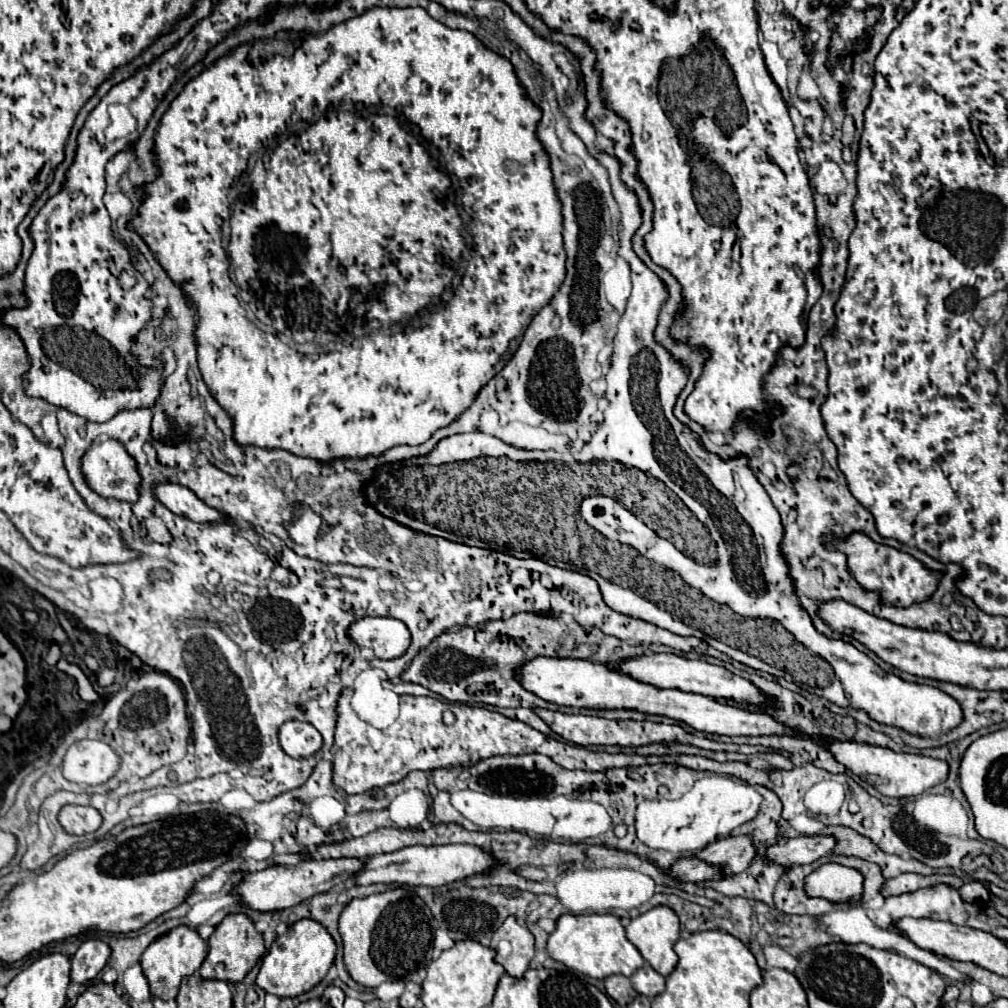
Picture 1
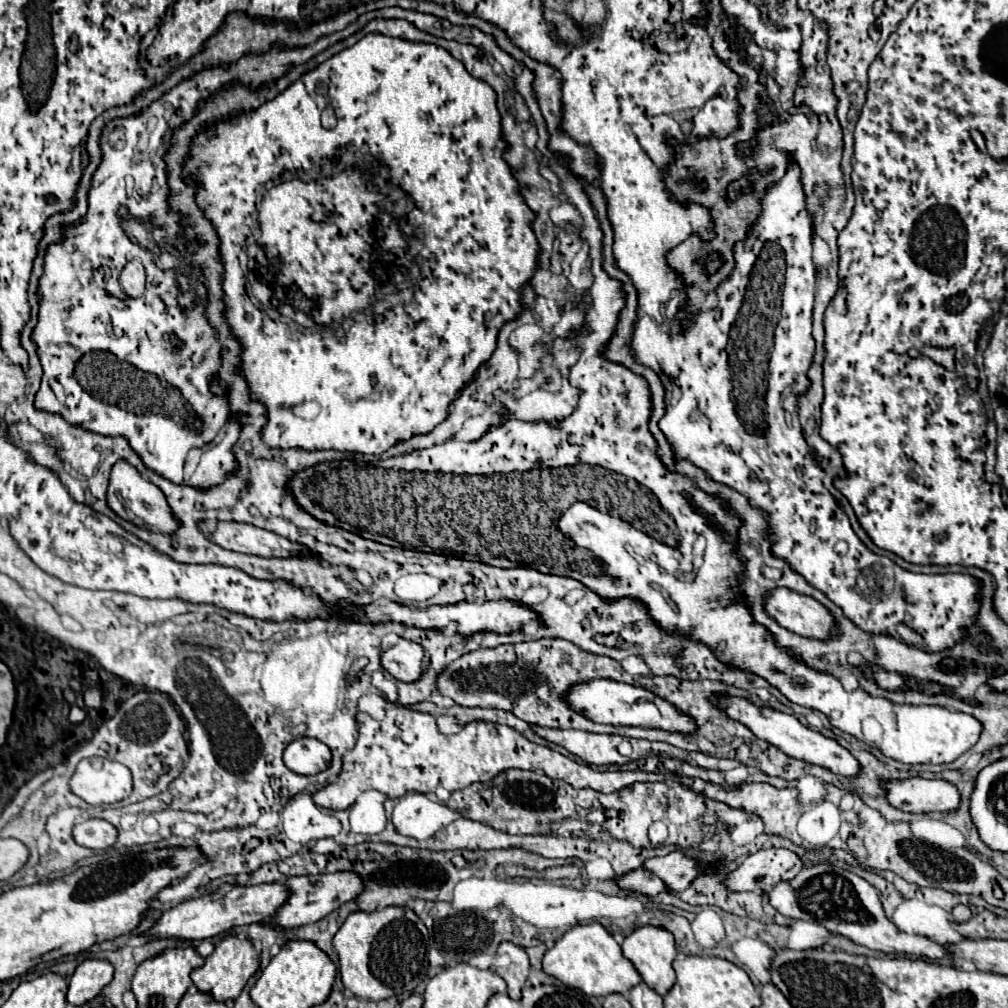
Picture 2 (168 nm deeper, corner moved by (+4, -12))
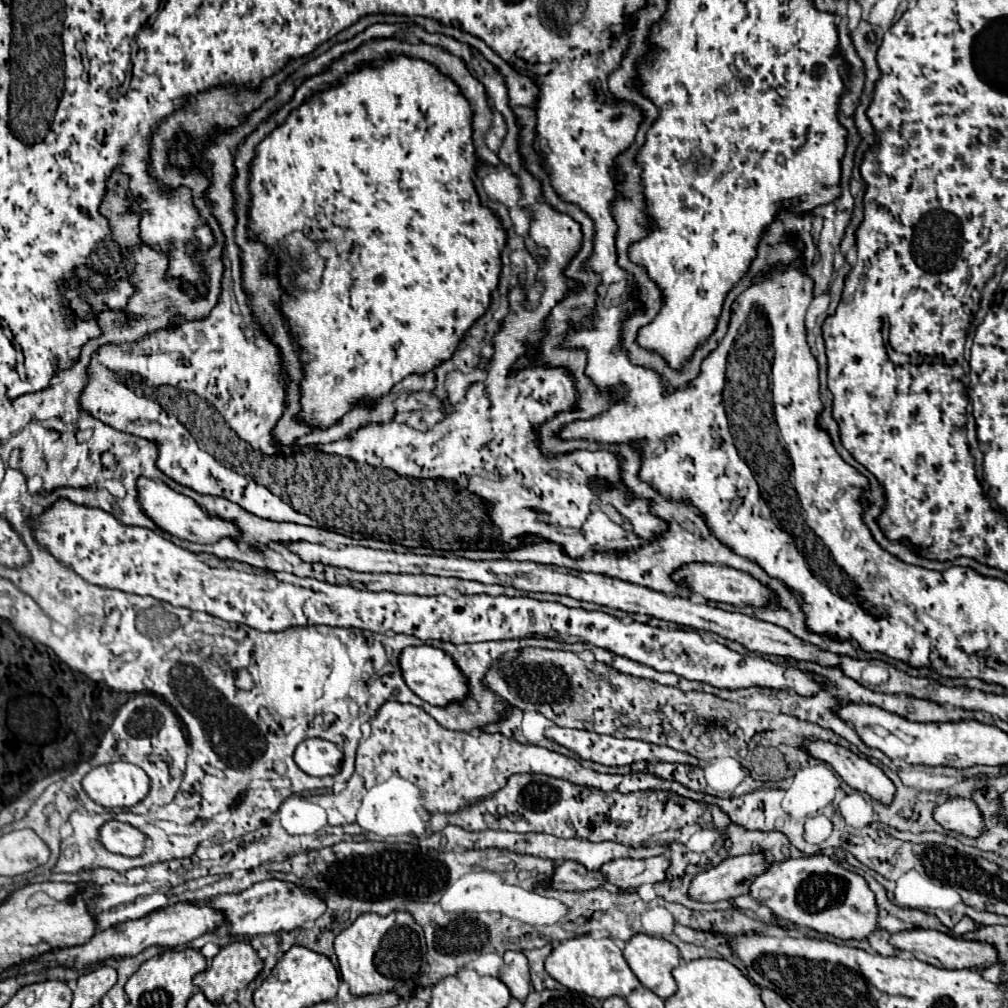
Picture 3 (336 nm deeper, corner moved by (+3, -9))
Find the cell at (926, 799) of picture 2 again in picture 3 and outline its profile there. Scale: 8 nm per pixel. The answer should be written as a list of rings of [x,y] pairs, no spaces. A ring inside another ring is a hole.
[[[953,797],[951,801],[937,805],[935,819],[945,829],[957,831],[973,839],[985,831],[985,821],[979,807],[971,799],[963,799],[963,797]]]

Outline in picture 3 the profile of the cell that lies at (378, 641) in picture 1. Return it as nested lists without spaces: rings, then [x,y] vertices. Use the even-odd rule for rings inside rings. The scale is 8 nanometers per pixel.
[[[429,645],[407,647],[401,653],[401,669],[403,669],[405,683],[409,685],[409,689],[431,705],[447,707],[449,703],[457,703],[457,701],[461,701],[469,695],[467,677],[459,671],[457,663],[441,649],[435,649],[435,647],[429,647]]]

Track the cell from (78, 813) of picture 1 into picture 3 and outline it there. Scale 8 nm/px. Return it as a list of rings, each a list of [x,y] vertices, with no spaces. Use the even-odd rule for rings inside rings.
[[[109,821],[101,827],[101,841],[111,853],[119,853],[125,857],[139,857],[145,851],[145,835],[121,821]]]

